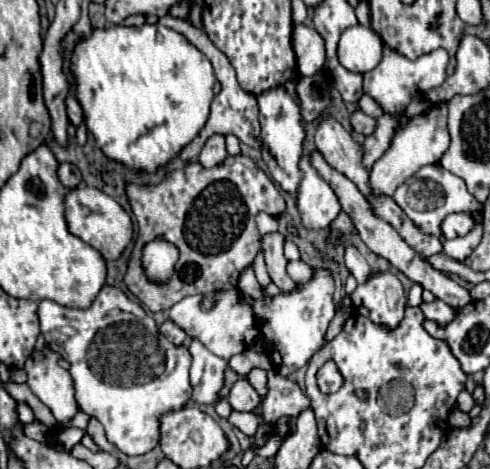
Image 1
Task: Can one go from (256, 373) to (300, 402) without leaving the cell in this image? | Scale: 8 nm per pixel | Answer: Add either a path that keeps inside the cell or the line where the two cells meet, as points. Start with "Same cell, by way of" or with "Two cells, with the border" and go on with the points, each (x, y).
Two cells, with the border (262, 399), (265, 398), (268, 392), (268, 371)

